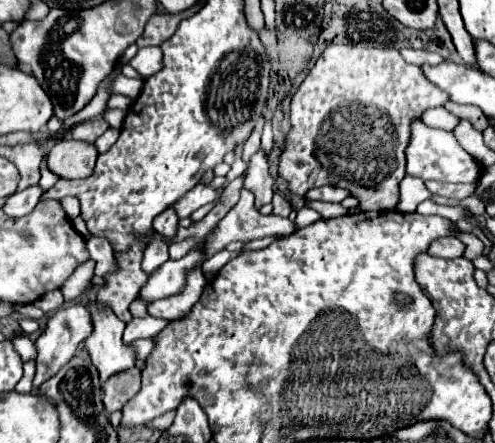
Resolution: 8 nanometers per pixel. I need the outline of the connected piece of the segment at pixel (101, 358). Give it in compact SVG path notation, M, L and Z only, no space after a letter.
M98 301L86 303L92 317L92 333L86 337L84 345L88 349L92 365L100 373L100 381L104 383L110 375L126 371L134 367L134 351L122 343L122 331L126 327L110 307L104 307Z

